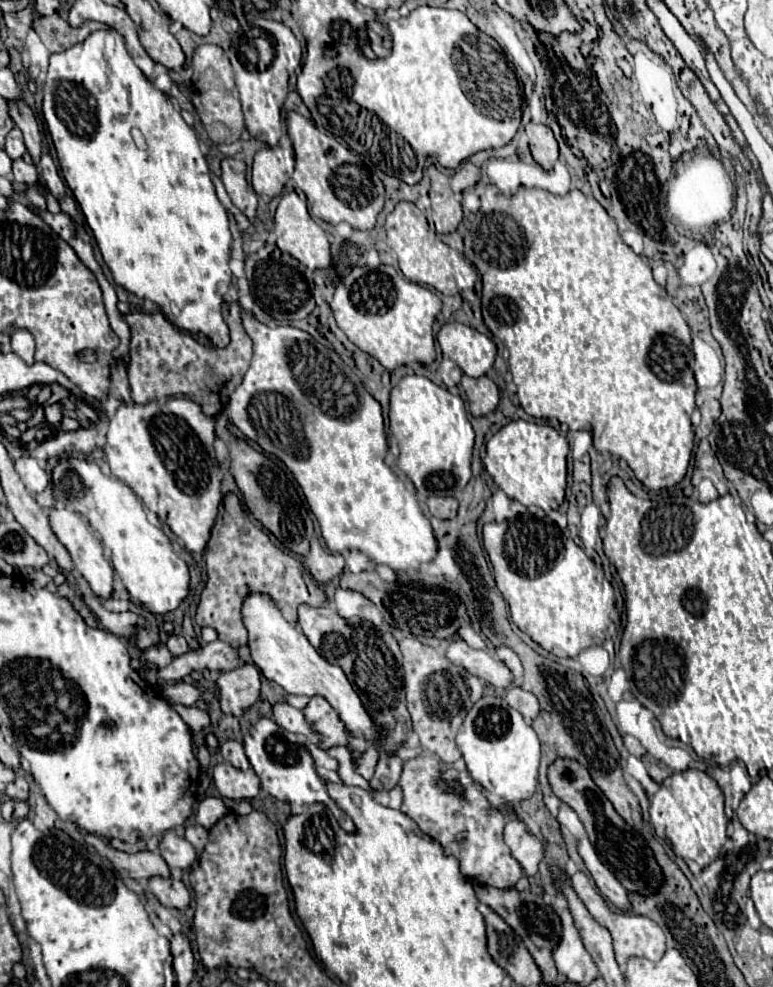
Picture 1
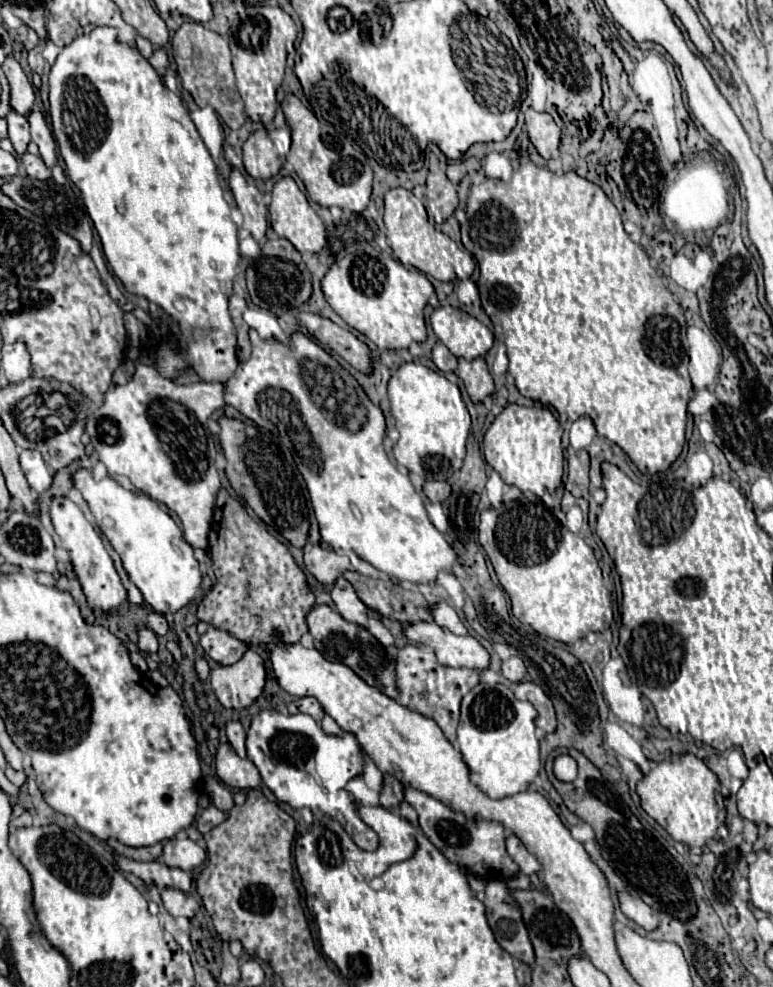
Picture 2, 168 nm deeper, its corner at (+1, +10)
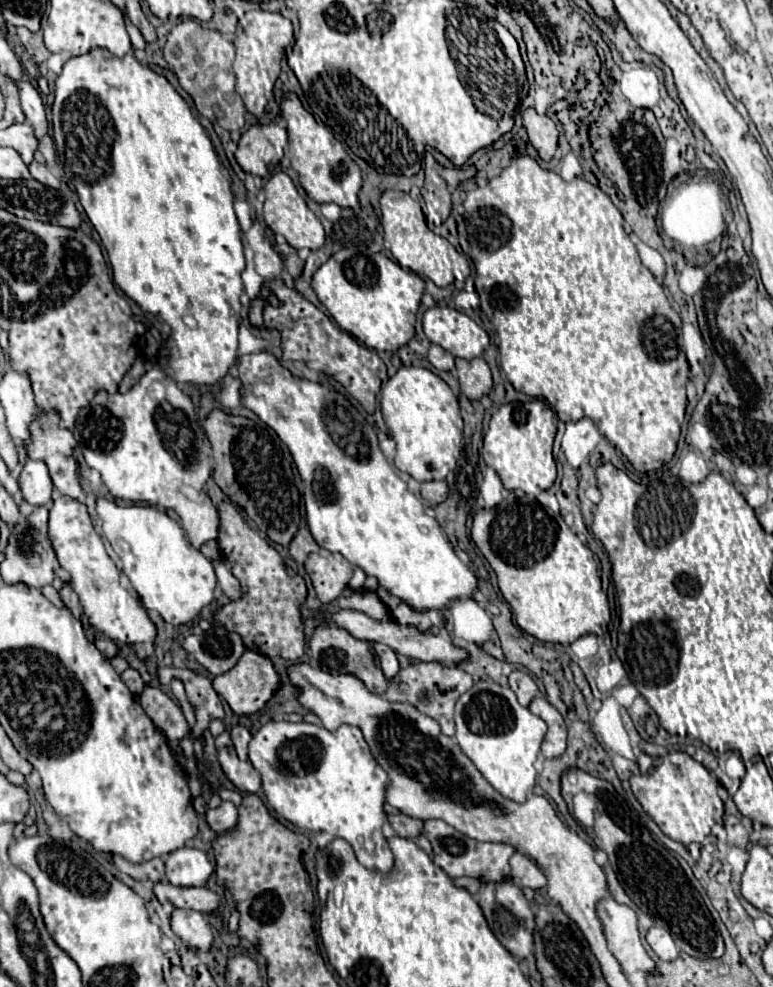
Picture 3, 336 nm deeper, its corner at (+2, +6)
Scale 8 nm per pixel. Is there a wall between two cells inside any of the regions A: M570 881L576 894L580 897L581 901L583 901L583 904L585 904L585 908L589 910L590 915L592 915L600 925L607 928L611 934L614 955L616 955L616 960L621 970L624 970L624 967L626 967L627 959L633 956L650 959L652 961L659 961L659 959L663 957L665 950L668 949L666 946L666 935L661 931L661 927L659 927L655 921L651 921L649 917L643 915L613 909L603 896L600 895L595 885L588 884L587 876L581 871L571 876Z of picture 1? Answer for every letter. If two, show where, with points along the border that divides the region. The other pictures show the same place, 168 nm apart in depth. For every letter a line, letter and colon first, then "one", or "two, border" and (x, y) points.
A: one

